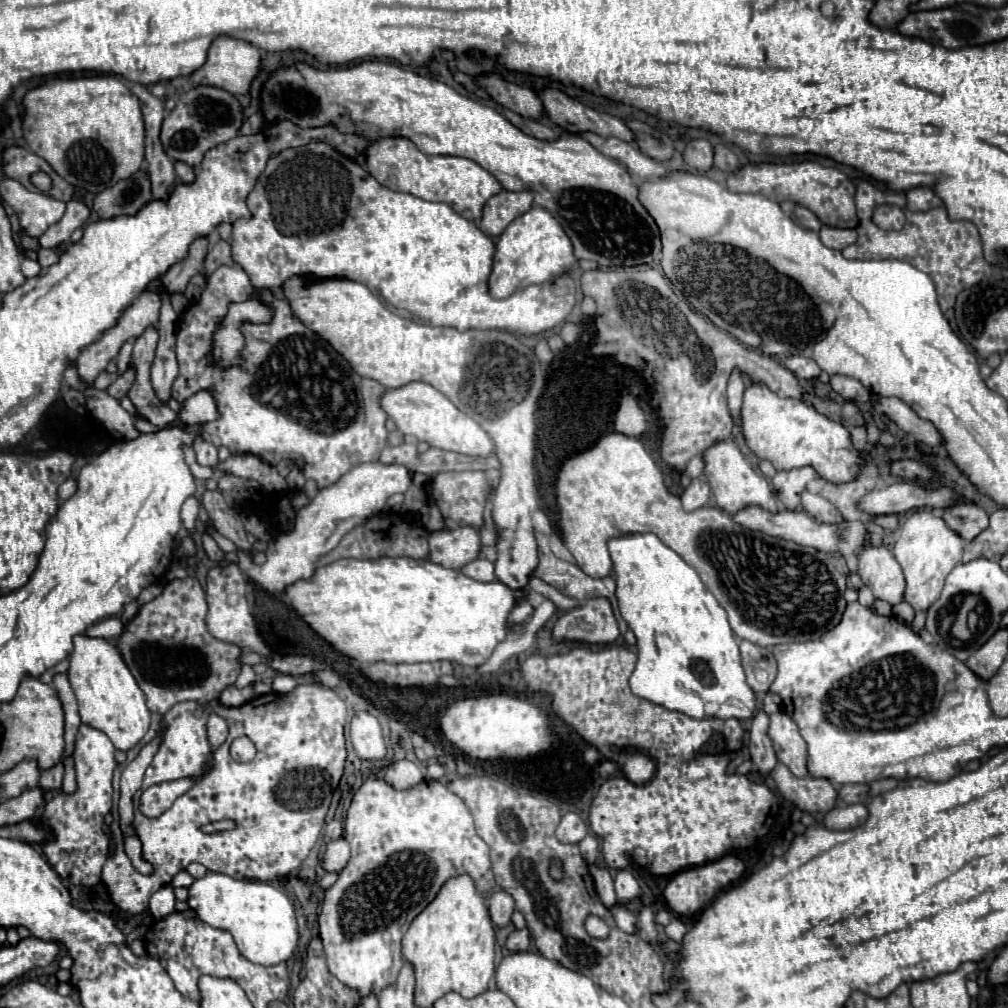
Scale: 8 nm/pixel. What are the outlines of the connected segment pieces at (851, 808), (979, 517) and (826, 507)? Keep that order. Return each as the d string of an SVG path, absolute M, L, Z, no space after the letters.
M844 805L844 807L836 807L830 813L826 813L824 817L824 825L828 829L854 829L864 825L868 817L866 805Z
M972 501L954 503L954 505L946 507L942 511L942 519L964 541L970 541L976 535L980 535L990 523L988 513L980 505L976 505Z
M804 491L802 493L802 507L804 507L804 511L808 515L812 515L818 521L824 521L824 523L838 523L838 521L842 521L842 515L838 513L838 509L830 501L820 497L820 495L812 495L812 493Z

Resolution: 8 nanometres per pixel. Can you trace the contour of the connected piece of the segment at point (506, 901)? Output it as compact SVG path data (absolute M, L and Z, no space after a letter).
M496 891L496 893L490 895L490 899L488 899L488 913L490 913L490 919L498 927L504 927L504 925L510 923L512 911L514 911L512 895L508 895L506 891Z

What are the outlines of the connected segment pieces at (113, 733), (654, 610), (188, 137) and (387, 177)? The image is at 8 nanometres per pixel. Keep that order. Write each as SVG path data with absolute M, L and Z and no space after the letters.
M76 635L68 679L80 705L82 723L106 733L116 749L128 751L146 735L150 727L150 709L146 707L142 689L138 687L112 641Z
M654 533L610 539L608 549L614 561L618 607L624 621L634 631L638 647L638 663L630 677L632 693L692 719L752 719L758 705L754 691L746 683L738 641L728 623L726 611L704 587L698 573Z
M198 85L186 93L182 93L180 103L174 111L174 115L168 115L162 123L162 145L170 159L184 161L188 165L200 165L204 151L230 141L238 135L244 121L244 111L240 101L230 95L228 91L222 91L218 87L210 85Z
M388 137L372 143L366 153L366 169L384 187L392 191L410 193L424 201L448 203L456 213L470 221L478 221L482 217L486 201L502 189L502 185L478 163L464 157L424 155L406 137Z

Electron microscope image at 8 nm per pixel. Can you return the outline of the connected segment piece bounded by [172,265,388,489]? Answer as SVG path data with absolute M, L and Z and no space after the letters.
M218 267L210 277L208 285L200 297L198 303L190 305L186 313L182 315L178 323L178 335L176 335L176 355L178 355L178 367L180 373L172 385L172 395L178 403L188 399L200 389L210 389L216 397L220 419L208 423L204 427L206 437L216 447L228 447L230 453L252 453L260 459L264 459L270 465L278 465L282 459L290 459L306 479L314 479L318 483L318 489L334 485L350 467L356 467L358 463L370 463L378 461L388 429L386 419L388 415L380 407L382 391L374 383L374 393L366 393L366 381L348 365L348 361L320 335L310 331L306 325L302 325L284 297L276 297L270 291L260 291L260 299L274 307L274 319L266 325L254 325L244 323L242 333L246 337L246 349L244 349L244 363L240 367L220 369L210 365L206 359L206 353L210 351L212 343L212 331L220 325L222 317L226 315L228 303L232 301L244 301L252 293L252 285L248 275L240 267Z

